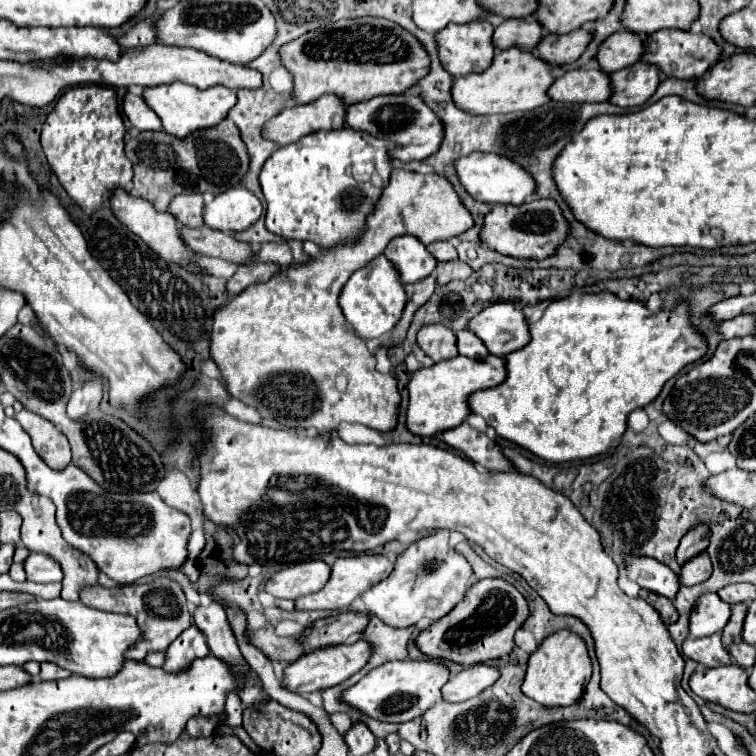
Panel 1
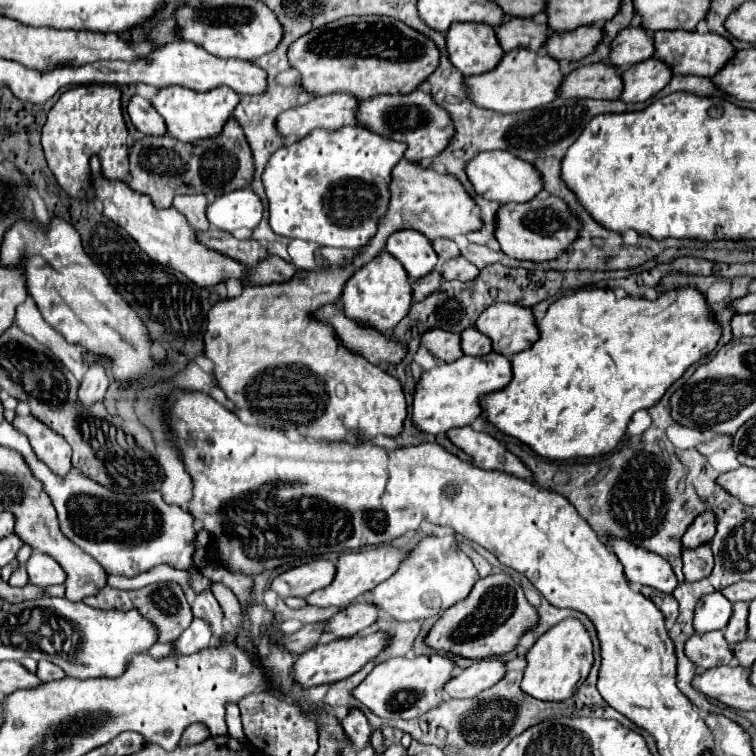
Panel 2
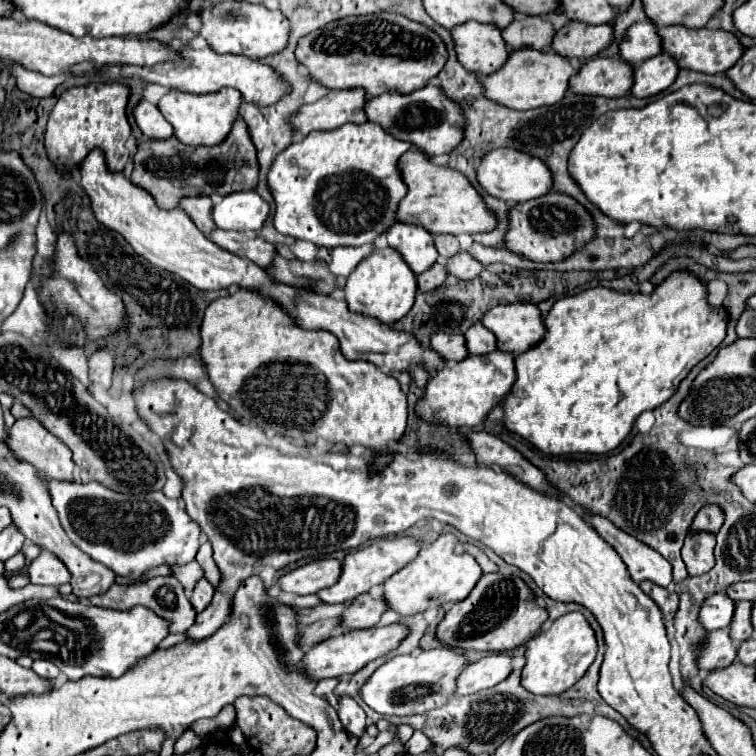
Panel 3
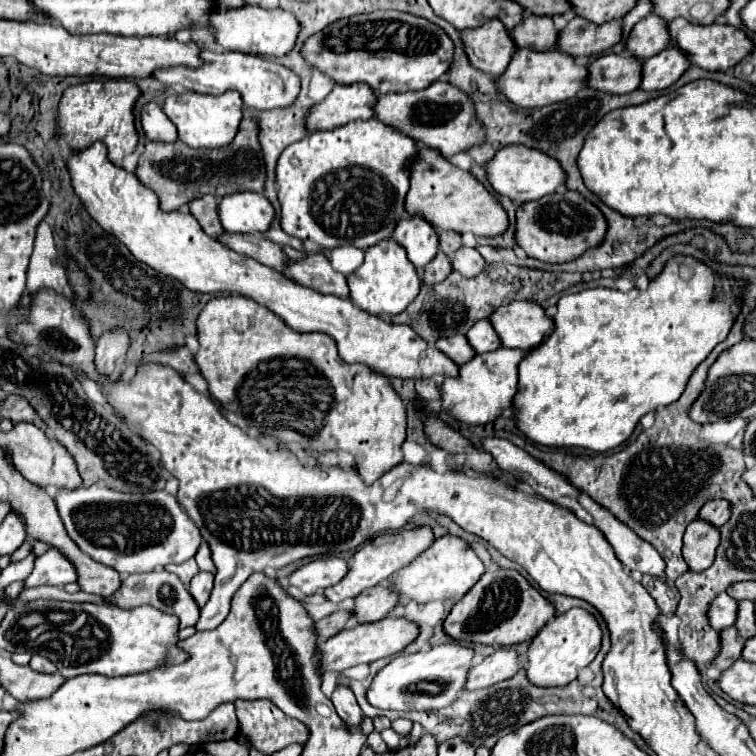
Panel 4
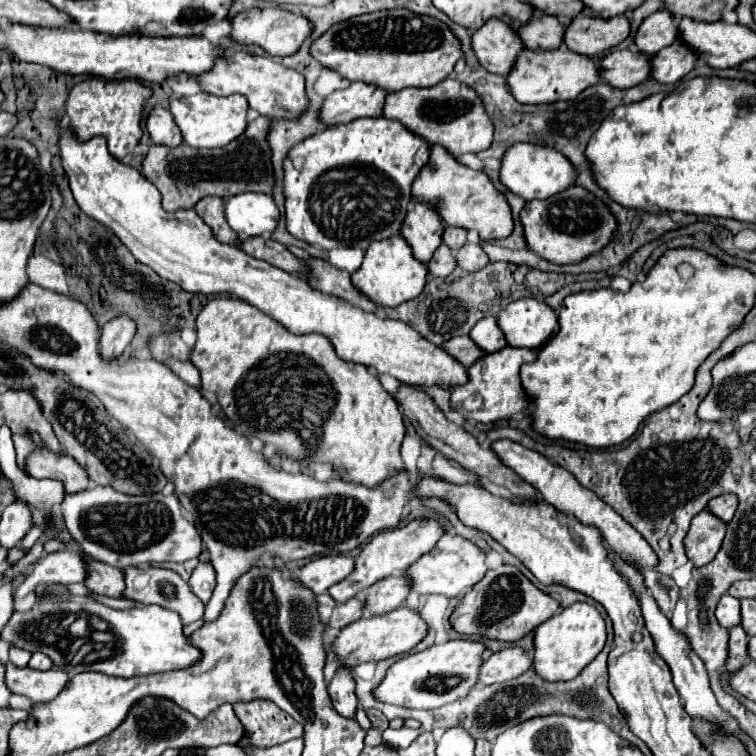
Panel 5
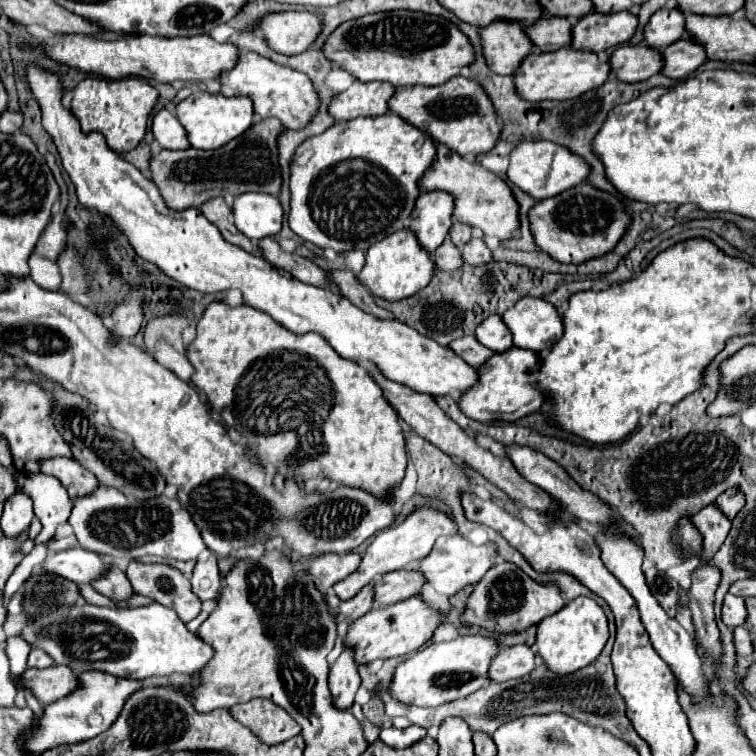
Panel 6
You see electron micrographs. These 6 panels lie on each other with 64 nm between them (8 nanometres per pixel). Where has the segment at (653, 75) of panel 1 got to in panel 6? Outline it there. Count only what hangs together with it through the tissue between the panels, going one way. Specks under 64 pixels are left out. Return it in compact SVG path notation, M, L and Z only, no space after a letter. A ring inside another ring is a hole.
M682 38L670 46L666 46L662 52L664 66L660 74L672 80L682 80L688 74L692 74L706 58L704 58L704 48L694 42L692 38Z

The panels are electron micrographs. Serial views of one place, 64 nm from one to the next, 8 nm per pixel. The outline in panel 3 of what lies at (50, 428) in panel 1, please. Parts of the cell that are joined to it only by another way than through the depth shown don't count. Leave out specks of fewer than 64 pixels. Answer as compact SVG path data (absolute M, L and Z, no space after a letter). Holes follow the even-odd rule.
M20 418L14 422L14 426L10 428L10 440L6 442L10 446L10 450L20 458L26 460L30 464L36 466L38 476L42 480L54 478L54 480L74 480L74 462L72 462L72 452L70 448L56 436L52 436L36 418Z

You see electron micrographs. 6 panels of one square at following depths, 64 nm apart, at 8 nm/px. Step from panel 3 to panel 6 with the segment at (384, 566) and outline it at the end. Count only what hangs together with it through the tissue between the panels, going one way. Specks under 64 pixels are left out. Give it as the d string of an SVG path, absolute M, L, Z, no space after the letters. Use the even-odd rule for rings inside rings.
M420 508L414 514L410 514L400 526L394 528L386 528L382 530L382 534L378 534L372 544L366 548L362 564L358 566L358 570L354 574L350 574L348 578L340 580L338 584L334 584L334 592L340 600L350 600L352 596L356 596L366 584L370 584L378 574L384 572L394 572L394 570L413 569L420 566L422 558L428 556L428 552L432 550L434 542L438 536L446 536L446 534L454 534L456 532L456 524L454 520L450 520L448 516L444 516L442 512L430 510L430 508Z

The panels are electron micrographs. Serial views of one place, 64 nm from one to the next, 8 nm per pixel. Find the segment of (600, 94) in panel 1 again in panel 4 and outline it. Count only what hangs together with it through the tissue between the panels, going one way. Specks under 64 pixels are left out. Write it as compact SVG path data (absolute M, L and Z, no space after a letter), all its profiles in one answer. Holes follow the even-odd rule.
M606 54L588 66L586 88L628 94L640 86L640 62L630 54Z

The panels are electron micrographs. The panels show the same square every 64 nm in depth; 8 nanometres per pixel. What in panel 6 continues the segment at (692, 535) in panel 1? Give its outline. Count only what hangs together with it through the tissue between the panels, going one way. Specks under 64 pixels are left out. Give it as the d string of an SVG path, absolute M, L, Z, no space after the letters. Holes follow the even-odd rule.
M730 488L724 494L720 494L714 500L716 508L720 508L720 512L724 512L724 516L728 516L728 520L732 520L744 506L744 494L738 488Z

